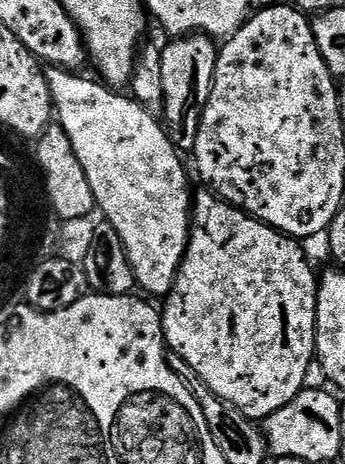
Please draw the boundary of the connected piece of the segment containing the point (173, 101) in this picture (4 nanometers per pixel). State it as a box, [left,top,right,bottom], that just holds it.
[160,35,218,150]

